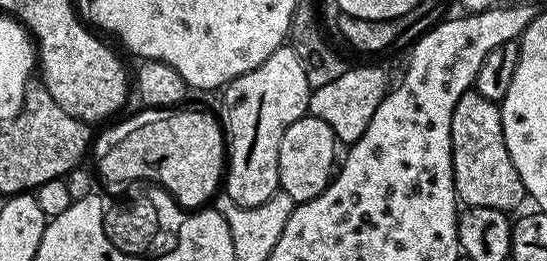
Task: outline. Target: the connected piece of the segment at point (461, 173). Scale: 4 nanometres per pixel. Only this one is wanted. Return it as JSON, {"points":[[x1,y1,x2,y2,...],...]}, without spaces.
{"points":[[470,90,459,98,459,106,455,106,455,114,451,114,451,158,453,159,453,177,457,199,462,205,491,206,491,210,512,213,521,203,526,203,527,193,523,186,523,178,519,178,519,170,515,170,515,162,511,162,511,154,507,154,507,142,503,138,503,118,498,101,483,98,476,90]]}

